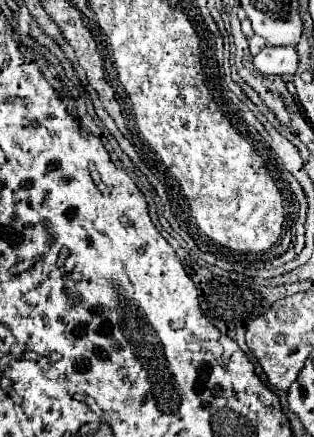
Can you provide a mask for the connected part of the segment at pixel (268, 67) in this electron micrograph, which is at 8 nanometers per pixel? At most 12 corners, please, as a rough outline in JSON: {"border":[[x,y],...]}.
{"border":[[266,45],[254,55],[264,75],[294,75],[296,47]]}

